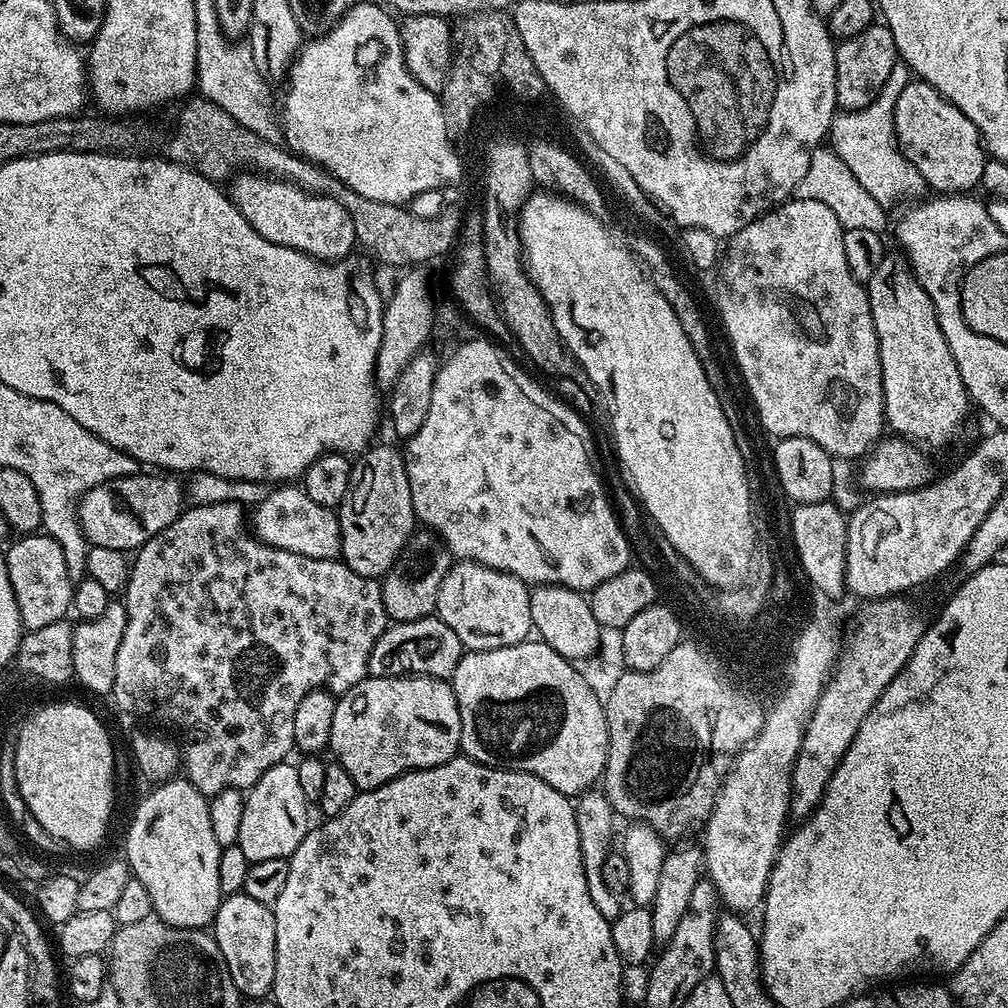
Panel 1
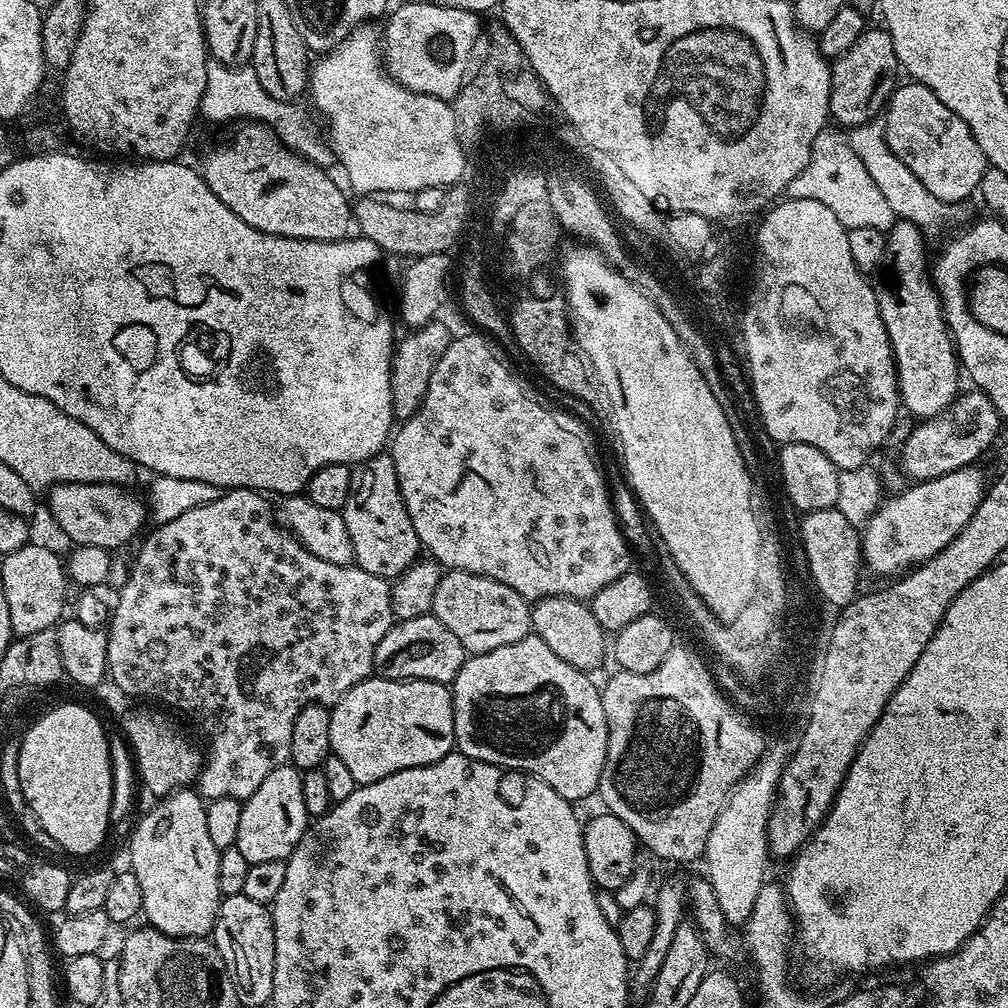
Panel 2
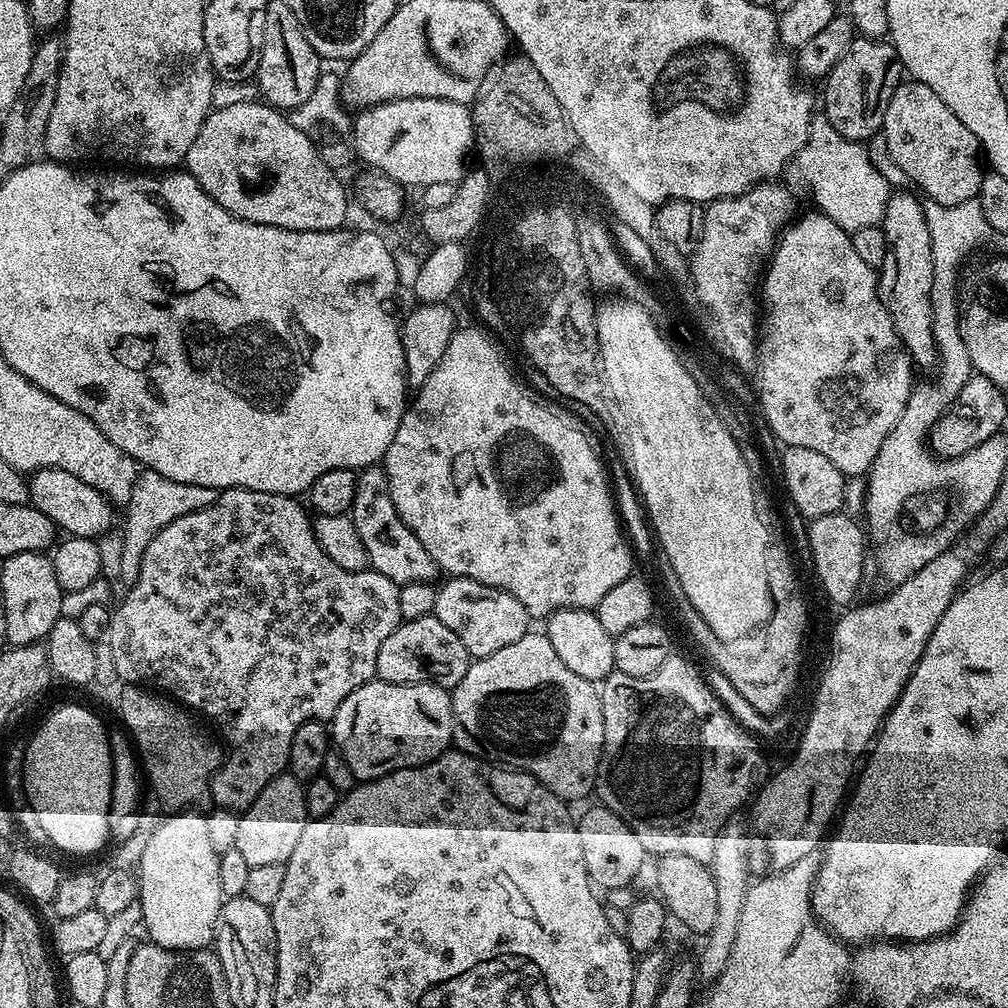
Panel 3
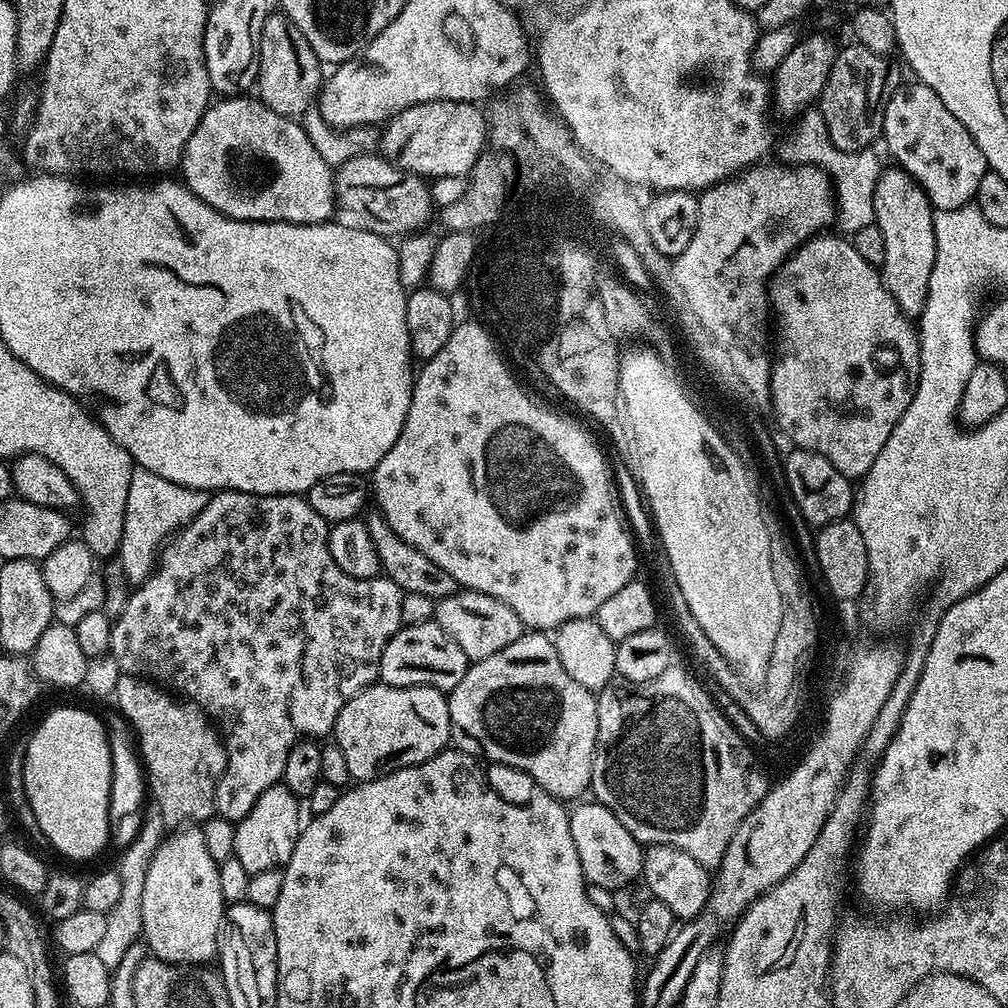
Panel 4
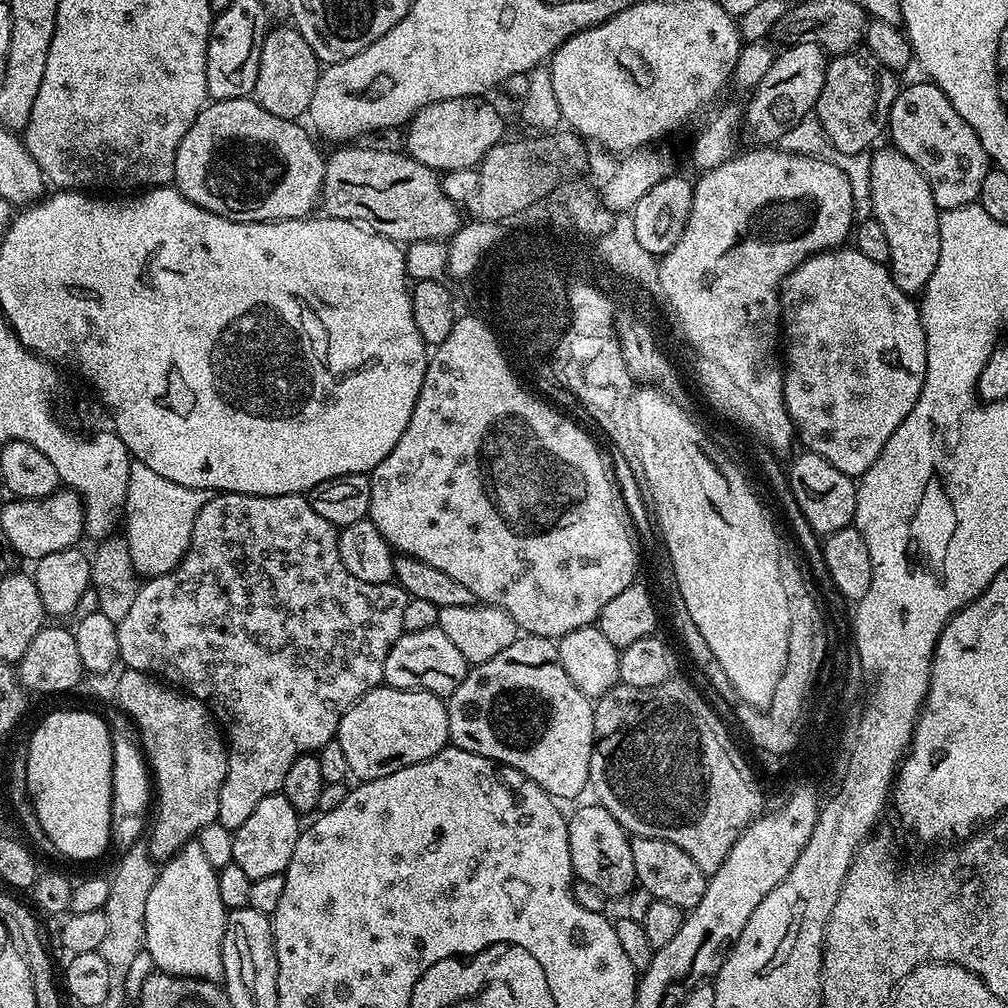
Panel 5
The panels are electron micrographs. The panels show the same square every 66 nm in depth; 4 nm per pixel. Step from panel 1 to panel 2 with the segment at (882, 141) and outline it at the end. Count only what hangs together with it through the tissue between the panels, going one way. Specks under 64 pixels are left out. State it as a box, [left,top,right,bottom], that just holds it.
[847,118,969,233]

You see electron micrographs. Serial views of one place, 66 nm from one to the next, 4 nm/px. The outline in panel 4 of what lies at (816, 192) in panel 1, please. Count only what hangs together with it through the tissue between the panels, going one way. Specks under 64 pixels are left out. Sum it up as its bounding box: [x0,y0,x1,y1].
[779,106,882,234]

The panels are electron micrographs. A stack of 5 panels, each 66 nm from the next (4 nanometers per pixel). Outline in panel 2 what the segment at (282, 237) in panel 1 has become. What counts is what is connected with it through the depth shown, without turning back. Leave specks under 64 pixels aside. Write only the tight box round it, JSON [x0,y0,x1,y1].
[202,122,354,242]

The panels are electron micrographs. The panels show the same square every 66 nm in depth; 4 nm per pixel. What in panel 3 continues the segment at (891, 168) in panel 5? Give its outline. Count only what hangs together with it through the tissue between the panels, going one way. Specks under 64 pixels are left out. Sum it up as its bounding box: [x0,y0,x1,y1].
[878,190,936,369]

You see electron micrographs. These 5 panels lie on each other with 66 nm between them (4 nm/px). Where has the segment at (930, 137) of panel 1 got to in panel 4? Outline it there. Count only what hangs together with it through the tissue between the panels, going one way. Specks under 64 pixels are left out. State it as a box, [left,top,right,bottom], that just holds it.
[882,82,990,212]

